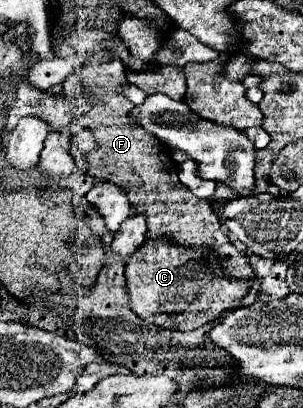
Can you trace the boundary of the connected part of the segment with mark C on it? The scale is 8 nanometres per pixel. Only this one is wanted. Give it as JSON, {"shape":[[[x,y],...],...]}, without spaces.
{"shape":[[[148,238],[128,260],[126,280],[130,286],[130,306],[156,326],[174,330],[196,330],[216,320],[224,310],[242,300],[252,286],[252,278],[234,278],[224,270],[226,260],[208,248],[188,248],[168,238]]]}

